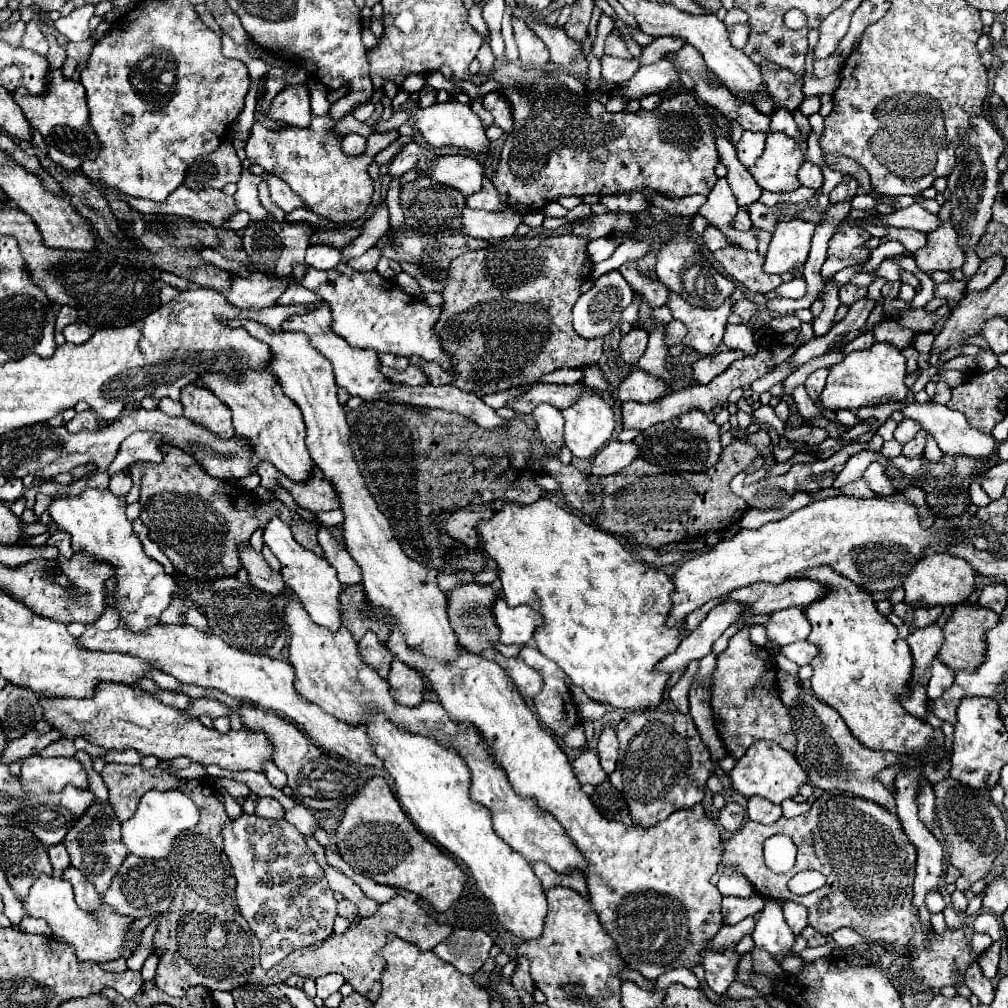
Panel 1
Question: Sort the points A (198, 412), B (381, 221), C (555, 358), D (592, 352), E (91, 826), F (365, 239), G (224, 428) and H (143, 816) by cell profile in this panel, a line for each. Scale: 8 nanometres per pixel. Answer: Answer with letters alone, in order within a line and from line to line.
A G
B F
C D
E
H

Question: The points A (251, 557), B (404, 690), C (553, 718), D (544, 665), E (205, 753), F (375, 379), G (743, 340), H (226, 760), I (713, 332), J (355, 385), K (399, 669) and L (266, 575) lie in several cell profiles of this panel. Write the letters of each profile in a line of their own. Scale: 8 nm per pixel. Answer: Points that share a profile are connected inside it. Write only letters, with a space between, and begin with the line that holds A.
A L
B K
C D
E H
F J
G
I

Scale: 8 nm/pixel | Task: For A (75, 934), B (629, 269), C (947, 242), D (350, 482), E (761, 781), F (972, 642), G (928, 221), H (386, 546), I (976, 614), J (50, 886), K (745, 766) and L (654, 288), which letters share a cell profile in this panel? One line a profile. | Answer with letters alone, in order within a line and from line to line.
A J
B L
C
D H
E K
F I
G

